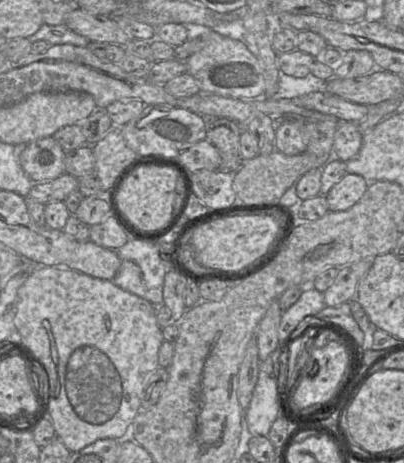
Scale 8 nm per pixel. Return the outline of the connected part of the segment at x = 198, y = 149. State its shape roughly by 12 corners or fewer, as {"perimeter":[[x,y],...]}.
{"perimeter":[[207,140],[175,159],[191,173],[219,170],[218,150]]}

